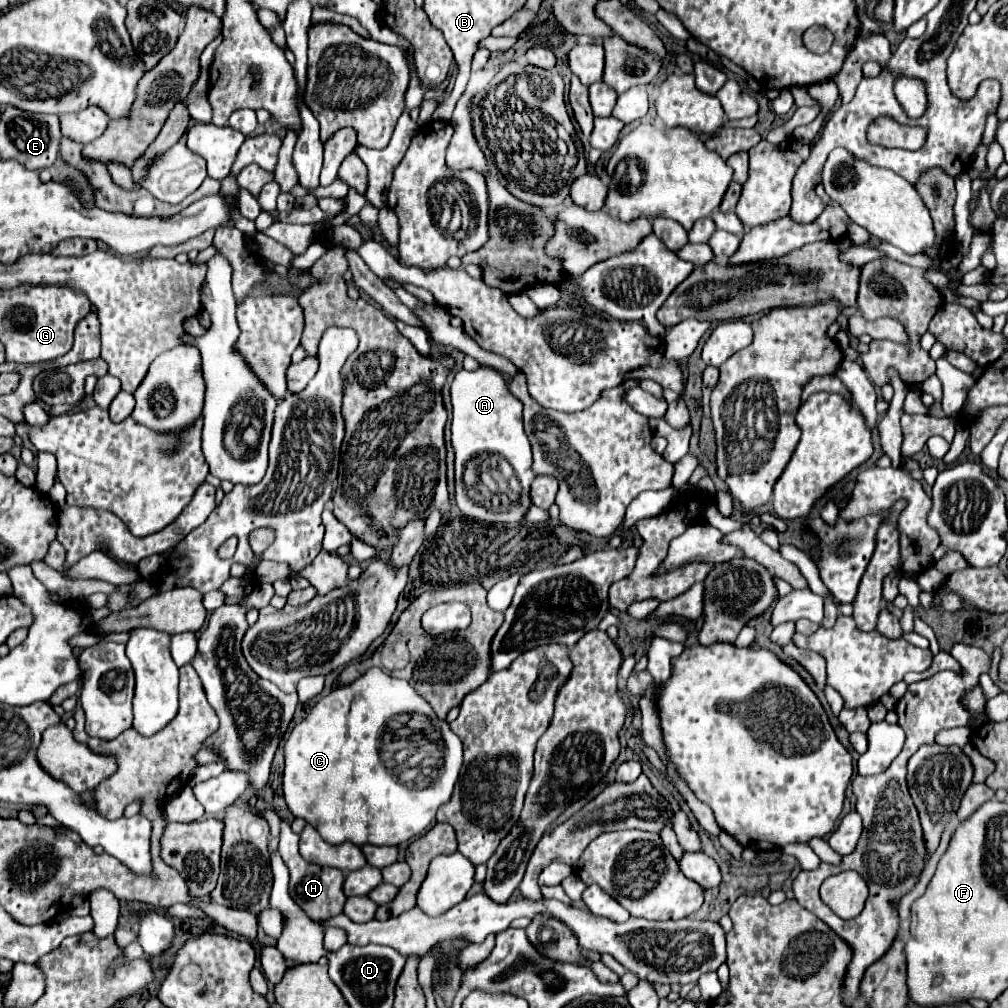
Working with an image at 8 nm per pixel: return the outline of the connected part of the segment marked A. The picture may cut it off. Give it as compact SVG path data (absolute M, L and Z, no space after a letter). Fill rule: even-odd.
M481 366L473 372L467 370L459 370L455 374L455 380L451 384L451 404L453 404L453 422L451 422L451 444L455 450L455 504L457 508L463 512L465 518L469 520L479 520L479 522L503 522L503 524L511 524L511 522L521 522L527 514L527 510L531 508L531 482L535 480L535 472L531 468L533 460L531 460L531 444L527 440L527 434L523 430L523 418L521 418L521 410L523 404L509 392L503 376L487 366ZM479 454L499 454L503 456L507 462L511 462L511 466L517 472L517 478L523 486L523 494L521 494L521 502L517 506L523 508L509 508L507 514L495 514L495 510L485 510L483 506L477 506L465 490L463 484L463 470L465 464Z

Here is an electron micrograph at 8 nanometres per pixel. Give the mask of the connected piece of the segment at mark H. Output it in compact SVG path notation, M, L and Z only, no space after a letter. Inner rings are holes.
M281 820L281 840L279 840L279 852L291 872L291 882L289 882L289 894L291 898L313 918L313 920L327 920L331 916L339 916L345 906L345 894L343 894L343 872L337 868L327 868L319 864L309 864L301 858L299 854L299 836L291 830L291 824Z

